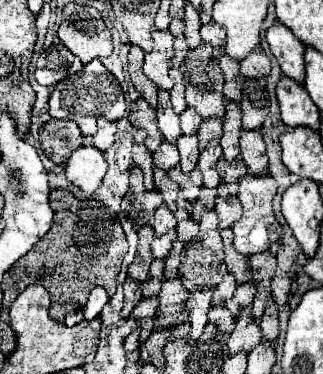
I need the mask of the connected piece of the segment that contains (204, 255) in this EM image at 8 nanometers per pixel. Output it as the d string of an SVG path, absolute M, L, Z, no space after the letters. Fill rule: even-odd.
M205 211L199 227L199 235L185 243L181 253L179 279L187 291L215 289L215 285L219 285L227 273L221 235L217 229L217 215L213 211Z

